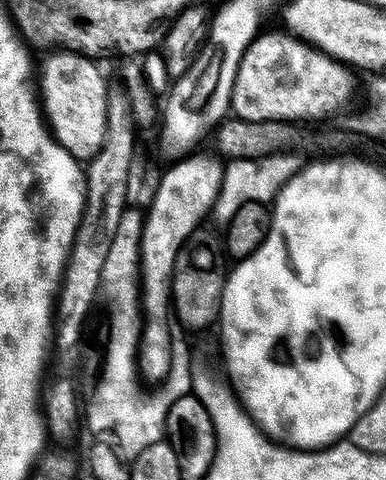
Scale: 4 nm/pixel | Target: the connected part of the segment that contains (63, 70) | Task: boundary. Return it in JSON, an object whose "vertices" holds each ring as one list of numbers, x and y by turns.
{"vertices":[[57,52,44,65,42,109,60,146,76,161,91,163,103,151,108,139,108,85,95,60,78,53]]}

